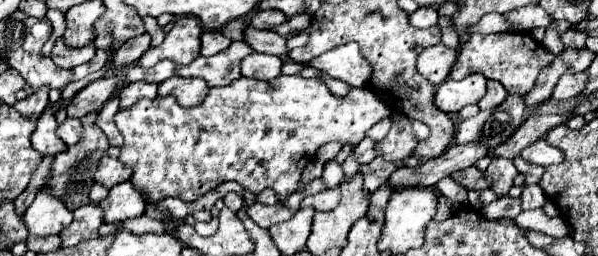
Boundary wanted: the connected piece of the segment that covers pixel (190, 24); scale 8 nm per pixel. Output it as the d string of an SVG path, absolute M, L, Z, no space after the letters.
M177 18L165 40L159 46L151 46L143 58L139 58L139 66L151 68L161 60L173 60L175 64L193 62L201 50L201 30L197 18Z

